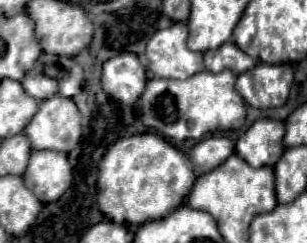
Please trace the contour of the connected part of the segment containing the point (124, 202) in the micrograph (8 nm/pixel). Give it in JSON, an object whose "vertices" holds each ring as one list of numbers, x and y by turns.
{"vertices":[[141,133,141,135,131,135,131,137,121,137,117,139,103,155,99,163,99,179,97,179,97,203,99,209,115,223,127,223,127,225,143,225,151,219,161,219,163,215,171,213,175,207,179,207,187,193,191,191,195,181,193,173,193,163,191,159,175,149,171,143,167,143,161,135,157,133]]}

